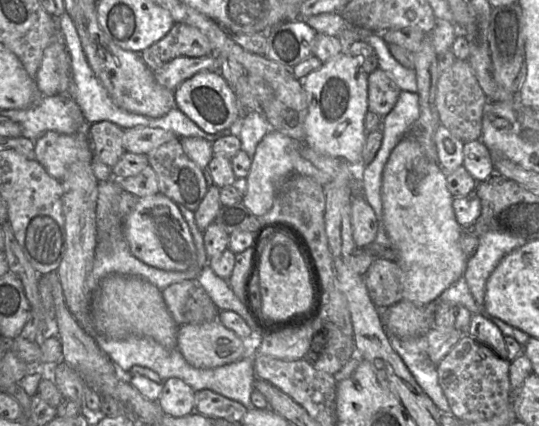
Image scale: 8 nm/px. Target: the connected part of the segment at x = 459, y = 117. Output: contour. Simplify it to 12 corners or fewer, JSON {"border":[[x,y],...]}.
{"border":[[467,60],[440,73],[440,125],[481,140],[487,101]]}

